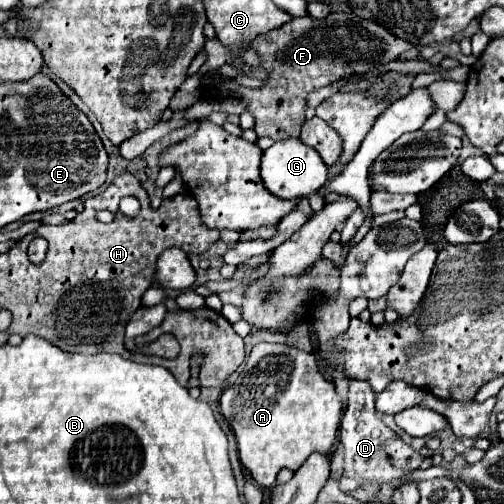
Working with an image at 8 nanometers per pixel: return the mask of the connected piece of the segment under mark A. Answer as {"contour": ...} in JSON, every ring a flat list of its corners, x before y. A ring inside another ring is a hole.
{"contour":[[257,343,237,381,223,391,219,409,237,437,243,467,257,485,269,489,281,469,297,471,315,451,331,453,343,403,333,383,321,375,313,353,289,345]]}

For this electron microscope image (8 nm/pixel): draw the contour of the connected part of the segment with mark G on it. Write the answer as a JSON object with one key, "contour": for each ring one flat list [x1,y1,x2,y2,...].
{"contour":[[287,139,287,141,275,141,273,147,263,151,261,157,261,179,265,189,279,197,279,199,297,199,297,197,309,197,311,193,319,191,327,181,327,165,321,161,319,153,307,145,303,145,299,139]]}

